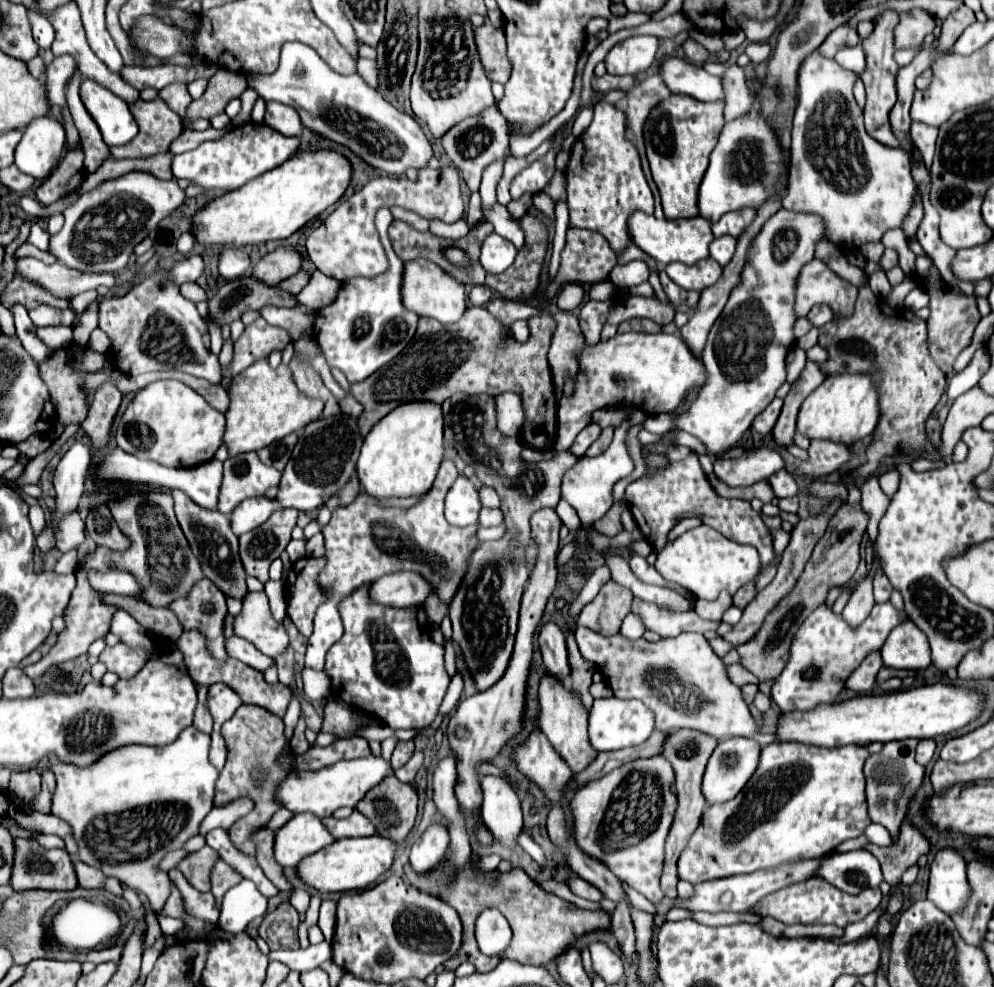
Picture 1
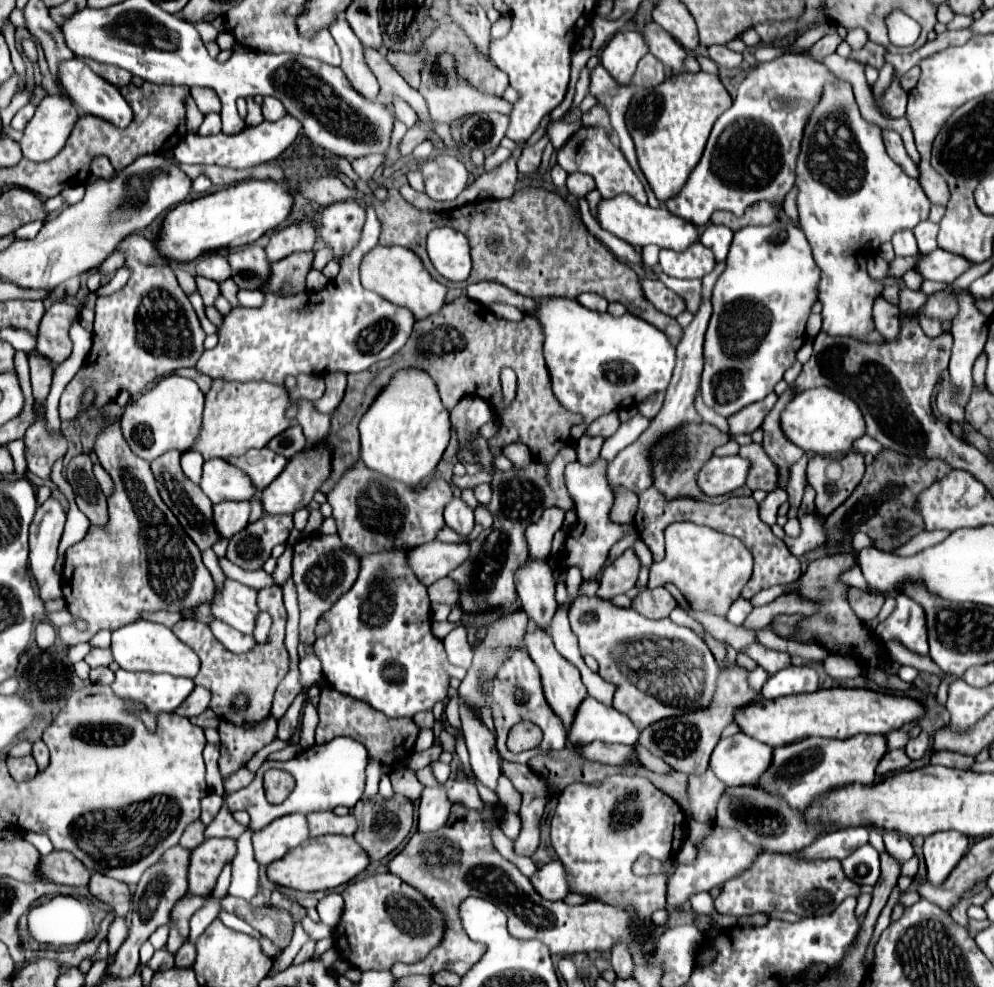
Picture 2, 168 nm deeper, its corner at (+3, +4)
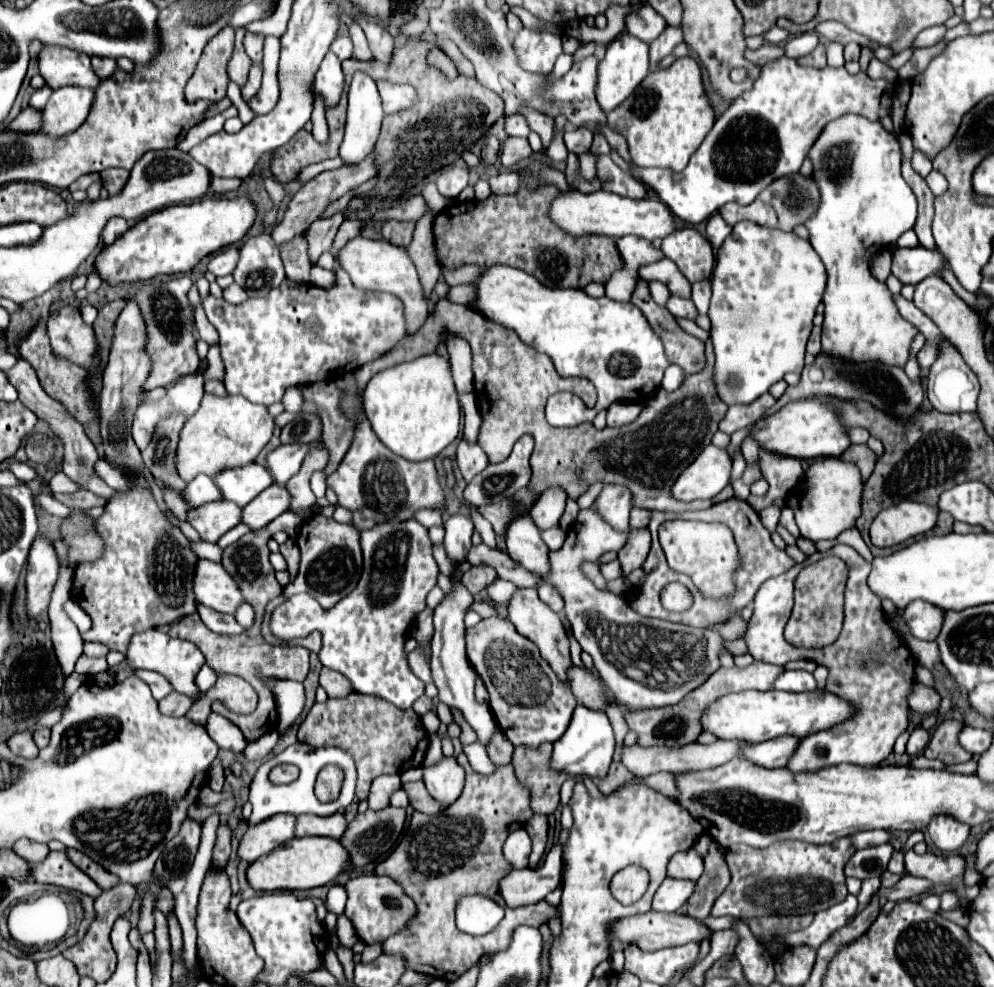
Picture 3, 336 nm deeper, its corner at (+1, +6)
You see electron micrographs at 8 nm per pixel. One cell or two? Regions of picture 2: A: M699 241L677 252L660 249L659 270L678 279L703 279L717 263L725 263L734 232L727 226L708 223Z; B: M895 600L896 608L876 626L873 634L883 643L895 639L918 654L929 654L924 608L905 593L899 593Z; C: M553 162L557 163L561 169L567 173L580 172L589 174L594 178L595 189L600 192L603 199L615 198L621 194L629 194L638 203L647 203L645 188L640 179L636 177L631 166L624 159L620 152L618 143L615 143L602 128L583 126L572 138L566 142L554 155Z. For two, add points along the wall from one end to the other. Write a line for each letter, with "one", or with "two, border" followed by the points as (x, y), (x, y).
A: two, border (699, 240), (711, 251), (716, 263)
B: one
C: one

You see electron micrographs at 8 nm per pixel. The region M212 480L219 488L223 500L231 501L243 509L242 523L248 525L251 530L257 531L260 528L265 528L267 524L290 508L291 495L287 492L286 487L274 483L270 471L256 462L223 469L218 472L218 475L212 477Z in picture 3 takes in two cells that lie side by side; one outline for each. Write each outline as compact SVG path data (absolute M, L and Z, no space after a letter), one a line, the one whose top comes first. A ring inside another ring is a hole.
M256 462L223 469L218 472L218 475L212 477L212 480L219 488L222 499L231 501L240 509L243 509L260 492L265 491L274 483L270 471Z
M272 483L243 508L242 523L251 530L260 530L290 508L291 495L285 486Z

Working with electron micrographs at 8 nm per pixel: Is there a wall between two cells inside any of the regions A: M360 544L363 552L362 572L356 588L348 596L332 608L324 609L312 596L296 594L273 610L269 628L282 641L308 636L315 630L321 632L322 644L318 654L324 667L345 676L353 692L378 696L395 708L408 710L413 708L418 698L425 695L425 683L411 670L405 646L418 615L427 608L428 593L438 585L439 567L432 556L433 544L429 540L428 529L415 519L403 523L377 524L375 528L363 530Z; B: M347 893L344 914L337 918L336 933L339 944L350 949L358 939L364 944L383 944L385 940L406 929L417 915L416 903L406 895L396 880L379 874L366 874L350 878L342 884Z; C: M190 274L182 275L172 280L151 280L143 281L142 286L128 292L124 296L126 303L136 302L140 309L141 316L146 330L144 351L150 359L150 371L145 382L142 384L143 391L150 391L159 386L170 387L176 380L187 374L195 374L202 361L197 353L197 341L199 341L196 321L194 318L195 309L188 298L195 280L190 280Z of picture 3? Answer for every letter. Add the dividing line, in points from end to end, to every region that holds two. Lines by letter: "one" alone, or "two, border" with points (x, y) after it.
A: one
B: two, border (344, 913), (353, 926), (355, 935), (358, 938)
C: one

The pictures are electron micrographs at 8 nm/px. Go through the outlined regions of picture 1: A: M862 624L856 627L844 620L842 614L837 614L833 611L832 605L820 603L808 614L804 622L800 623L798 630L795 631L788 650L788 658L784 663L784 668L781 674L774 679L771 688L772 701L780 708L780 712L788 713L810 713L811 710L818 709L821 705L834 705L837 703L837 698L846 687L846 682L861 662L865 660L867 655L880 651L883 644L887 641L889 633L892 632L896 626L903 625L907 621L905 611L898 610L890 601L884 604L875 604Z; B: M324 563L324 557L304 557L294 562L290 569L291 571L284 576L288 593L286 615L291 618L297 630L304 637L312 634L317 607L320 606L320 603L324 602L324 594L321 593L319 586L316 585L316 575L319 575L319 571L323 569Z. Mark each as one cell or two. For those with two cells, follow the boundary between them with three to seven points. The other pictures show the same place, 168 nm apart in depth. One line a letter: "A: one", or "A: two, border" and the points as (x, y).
A: one
B: one

